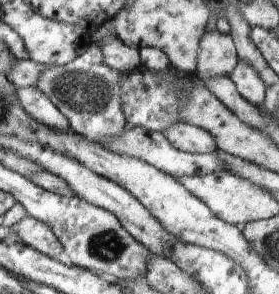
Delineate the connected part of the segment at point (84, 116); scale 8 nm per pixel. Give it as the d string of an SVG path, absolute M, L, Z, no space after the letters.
M106 20L95 31L89 31L90 45L85 53L78 55L67 65L46 67L36 79L35 87L65 115L71 125L71 131L89 140L99 143L109 143L123 135L129 126L121 109L121 72L109 67L102 61L103 51L99 47L99 39L111 37L113 23Z

